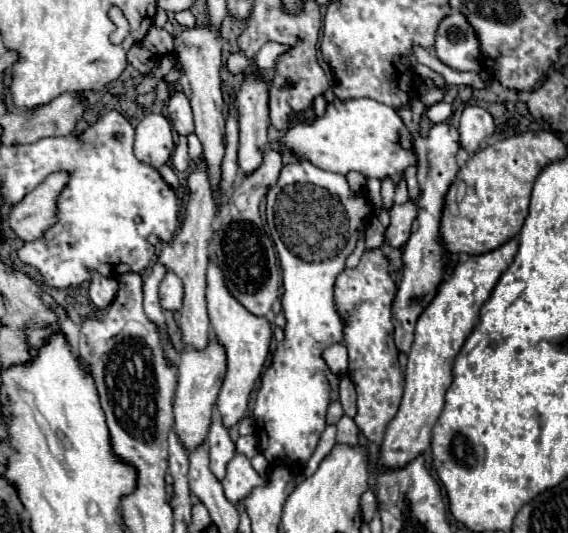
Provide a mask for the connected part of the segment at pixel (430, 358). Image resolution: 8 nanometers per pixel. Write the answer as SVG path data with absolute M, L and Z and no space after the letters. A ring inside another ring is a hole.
M511 238L491 252L475 254L469 256L465 262L459 262L451 272L451 276L439 284L437 296L431 300L431 304L417 320L415 342L409 352L409 362L405 370L403 400L397 416L393 418L393 422L385 432L385 440L377 454L377 466L385 468L405 466L429 446L431 428L435 426L443 410L445 392L453 382L455 356L459 354L471 330L475 328L483 302L489 298L491 290L495 288L497 280L511 264L515 254L517 254L517 238Z

